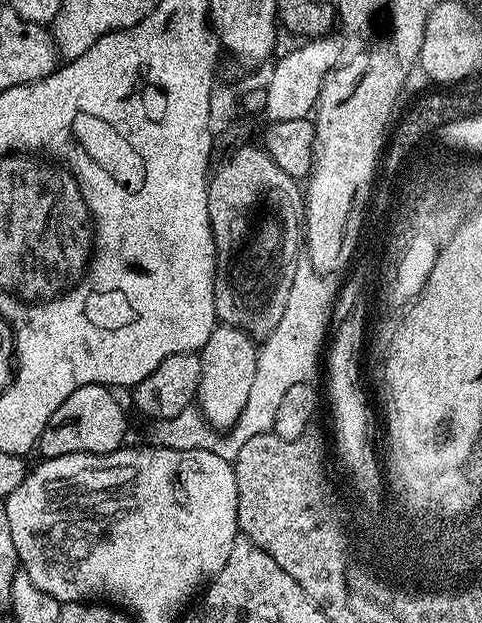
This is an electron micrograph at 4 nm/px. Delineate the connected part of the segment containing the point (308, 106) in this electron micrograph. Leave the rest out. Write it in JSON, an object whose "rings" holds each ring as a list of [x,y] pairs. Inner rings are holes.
{"rings":[[[335,37],[307,39],[304,47],[295,47],[288,55],[280,54],[274,60],[275,68],[271,71],[271,80],[265,83],[268,91],[268,107],[265,115],[271,123],[281,121],[306,120],[319,102],[321,85],[331,70],[340,66],[344,58],[343,47]]]}

